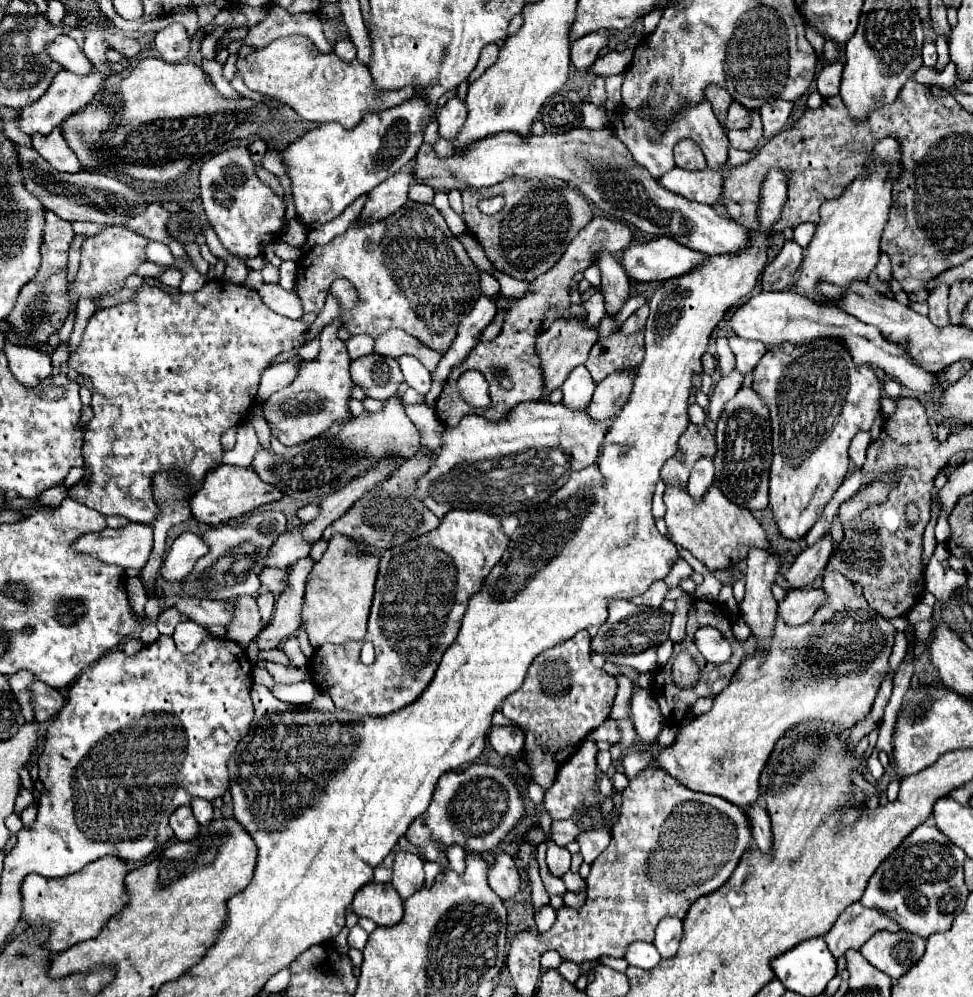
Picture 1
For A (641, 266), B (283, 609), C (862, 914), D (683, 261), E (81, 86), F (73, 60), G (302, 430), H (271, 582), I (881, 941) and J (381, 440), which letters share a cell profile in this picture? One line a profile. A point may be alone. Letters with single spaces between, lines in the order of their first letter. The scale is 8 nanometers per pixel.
A D
B
C
E
F
G
H
I
J

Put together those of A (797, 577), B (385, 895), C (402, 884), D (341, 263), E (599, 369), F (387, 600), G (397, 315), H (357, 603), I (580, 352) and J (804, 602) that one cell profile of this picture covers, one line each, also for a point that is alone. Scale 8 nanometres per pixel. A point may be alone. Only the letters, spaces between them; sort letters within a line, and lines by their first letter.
A
B
C
D G
E
F
H
I
J

